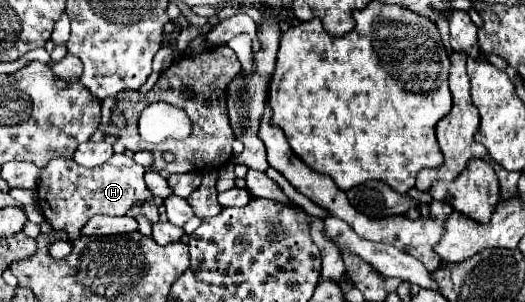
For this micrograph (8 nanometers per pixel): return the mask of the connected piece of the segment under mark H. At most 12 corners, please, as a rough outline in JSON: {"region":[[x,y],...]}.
{"region":[[112,155],[94,169],[54,159],[38,207],[68,237],[94,215],[154,195],[144,167]]}

